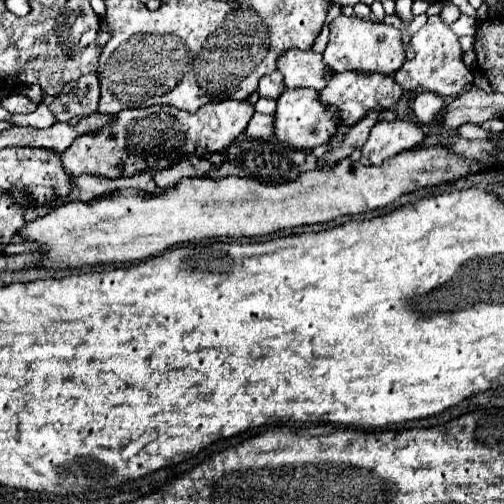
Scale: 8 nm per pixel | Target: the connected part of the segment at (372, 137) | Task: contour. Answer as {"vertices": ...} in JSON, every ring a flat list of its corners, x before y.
{"vertices":[[393,120,393,122,377,122,369,134,369,140,363,144,361,152,369,158,371,164,381,164,389,156,397,152,415,148,423,142,425,134,421,128,407,120]]}

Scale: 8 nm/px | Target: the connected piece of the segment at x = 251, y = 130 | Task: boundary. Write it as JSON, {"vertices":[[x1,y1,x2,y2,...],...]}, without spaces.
{"vertices":[[255,112,249,126,247,126,247,130,245,130,245,134,251,136,251,138,269,138,269,136,273,136,273,128,275,128,273,120,275,118,269,116,269,114]]}

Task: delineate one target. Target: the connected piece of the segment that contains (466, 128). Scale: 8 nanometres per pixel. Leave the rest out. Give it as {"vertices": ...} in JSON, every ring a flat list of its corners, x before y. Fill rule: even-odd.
{"vertices":[[463,124,457,128,457,136,465,140,487,140,489,132,485,132,479,124]]}

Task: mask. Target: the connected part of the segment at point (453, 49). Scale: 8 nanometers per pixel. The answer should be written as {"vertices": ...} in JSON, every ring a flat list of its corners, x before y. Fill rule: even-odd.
{"vertices":[[429,16,426,24,413,35,411,44,415,51,413,60,407,60,399,70,399,84,405,90,429,90,439,96,459,96,473,82,471,70,461,60,459,38,439,16]]}

